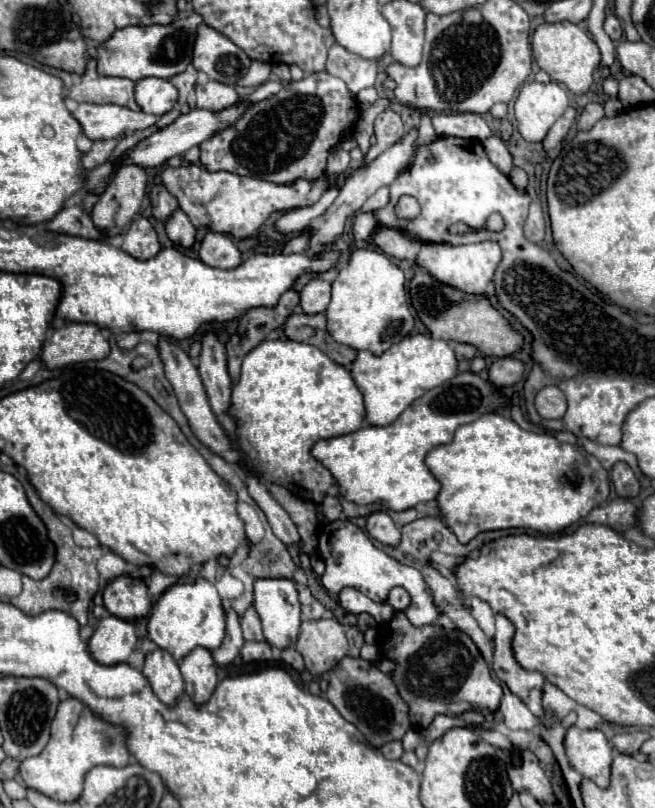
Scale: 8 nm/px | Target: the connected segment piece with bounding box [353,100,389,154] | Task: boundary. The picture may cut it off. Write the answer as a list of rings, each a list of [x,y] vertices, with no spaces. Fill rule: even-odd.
[[[377,100],[371,108],[363,110],[357,124],[355,124],[355,130],[353,130],[353,136],[357,138],[359,142],[359,148],[363,150],[363,154],[369,150],[369,138],[373,136],[373,122],[375,118],[389,106],[389,100]]]

